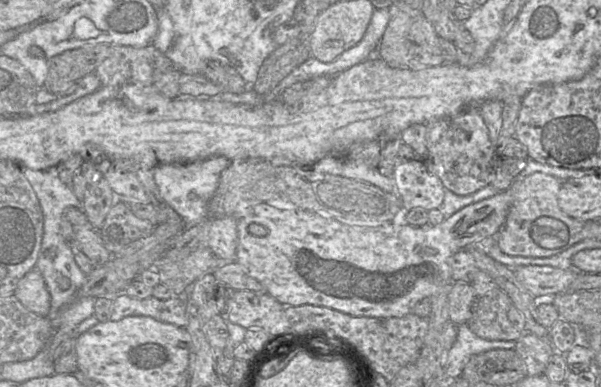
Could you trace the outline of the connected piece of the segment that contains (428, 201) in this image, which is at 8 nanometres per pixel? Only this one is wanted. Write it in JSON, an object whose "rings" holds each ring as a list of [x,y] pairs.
{"rings":[[[422,159],[400,161],[394,169],[393,179],[404,210],[439,209],[445,188],[441,180],[431,174]]]}

